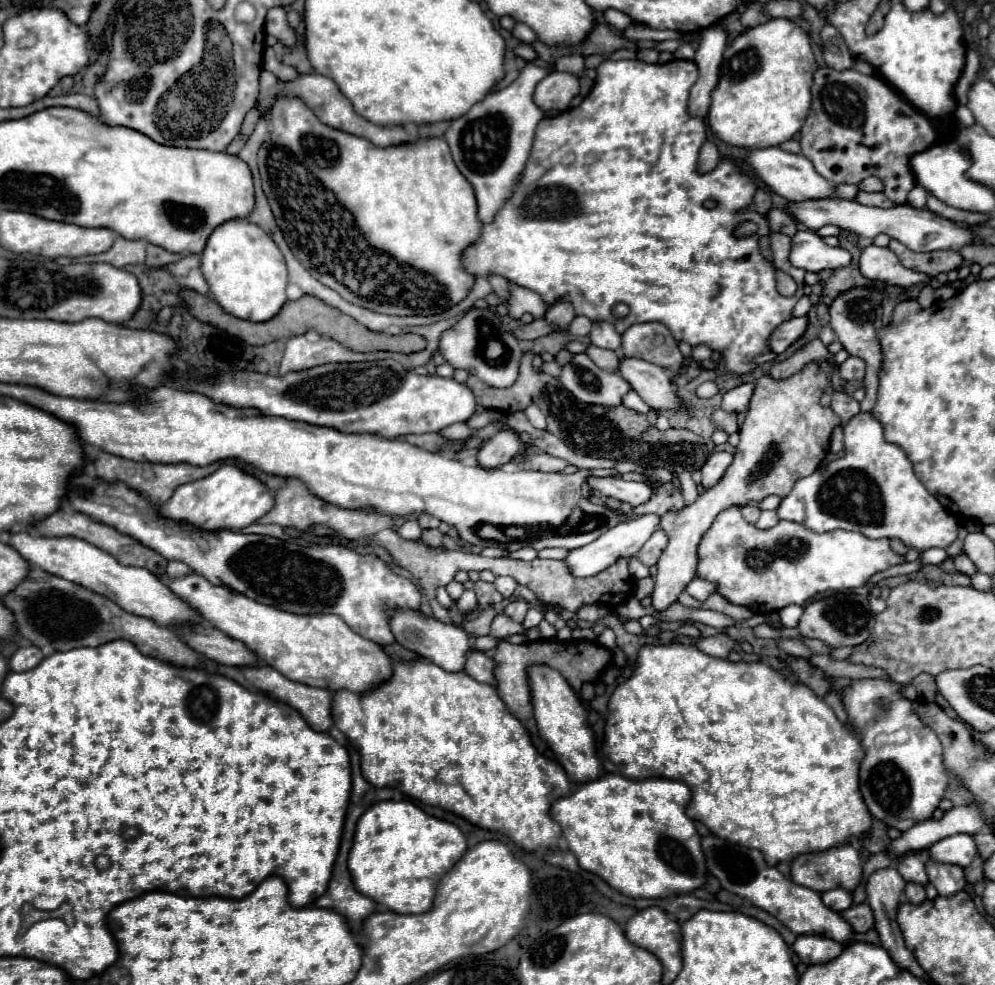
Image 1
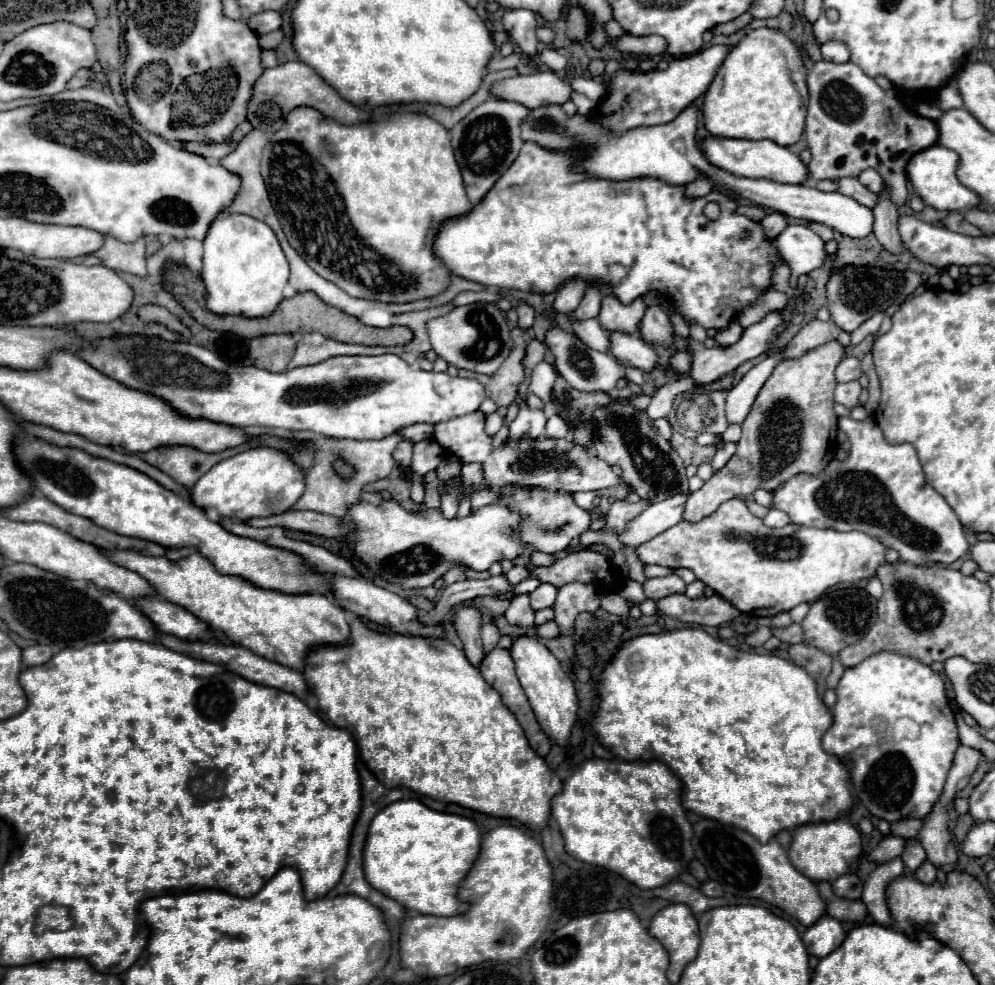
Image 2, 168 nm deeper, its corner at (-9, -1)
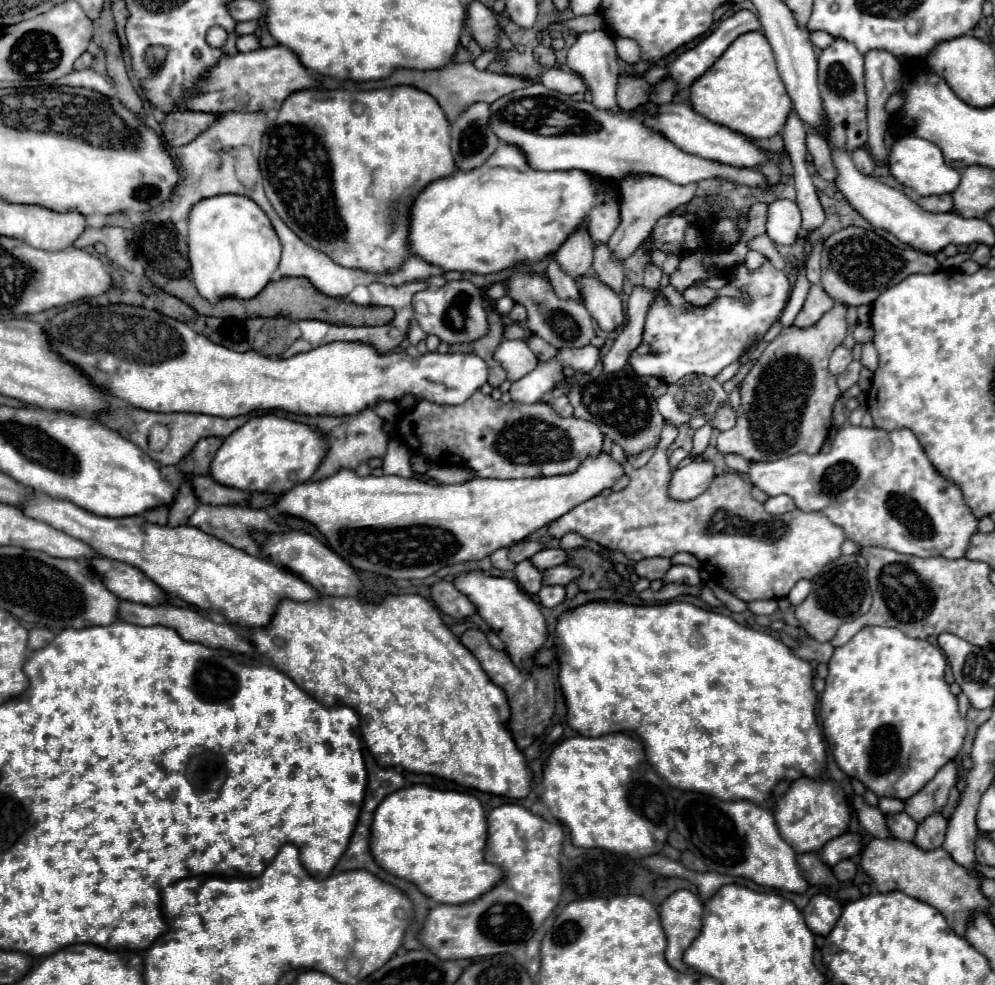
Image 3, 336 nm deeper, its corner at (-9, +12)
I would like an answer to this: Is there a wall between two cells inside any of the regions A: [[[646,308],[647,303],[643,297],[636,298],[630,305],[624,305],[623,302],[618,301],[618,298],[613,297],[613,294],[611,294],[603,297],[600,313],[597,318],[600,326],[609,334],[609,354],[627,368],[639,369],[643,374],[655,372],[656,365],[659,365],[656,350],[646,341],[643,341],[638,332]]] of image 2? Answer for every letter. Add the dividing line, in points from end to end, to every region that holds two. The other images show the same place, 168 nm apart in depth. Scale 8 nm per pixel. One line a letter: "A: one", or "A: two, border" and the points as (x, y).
A: two, border (637, 332), (628, 334), (615, 330), (609, 334)

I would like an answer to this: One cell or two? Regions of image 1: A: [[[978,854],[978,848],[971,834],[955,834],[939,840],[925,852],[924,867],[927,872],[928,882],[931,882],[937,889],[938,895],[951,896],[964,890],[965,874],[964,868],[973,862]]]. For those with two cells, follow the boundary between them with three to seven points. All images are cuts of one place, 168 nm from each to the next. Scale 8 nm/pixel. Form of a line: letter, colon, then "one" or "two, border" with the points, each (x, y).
A: two, border (925, 857), (932, 856), (942, 862), (955, 863), (963, 869)

